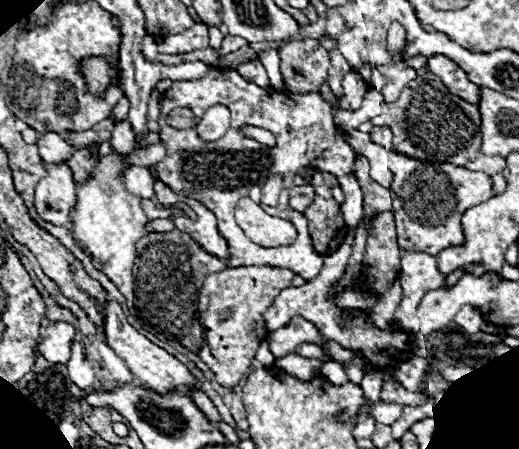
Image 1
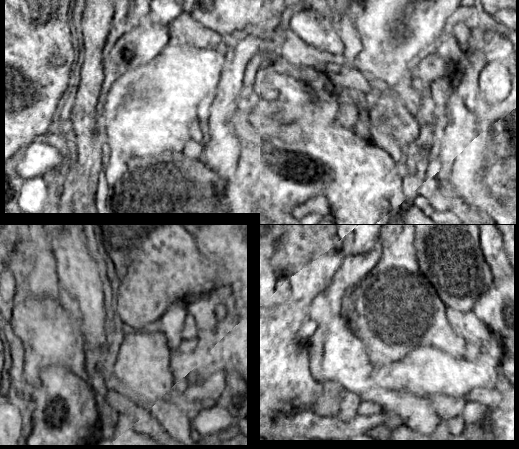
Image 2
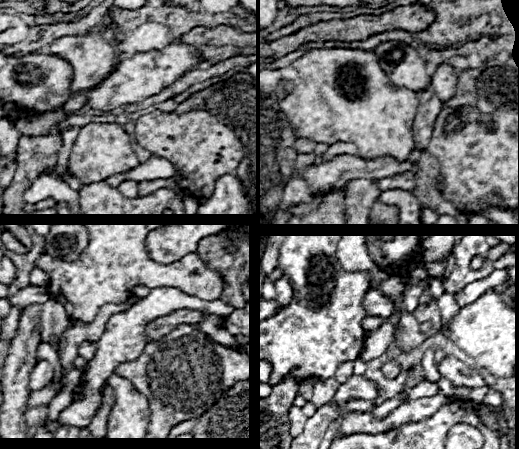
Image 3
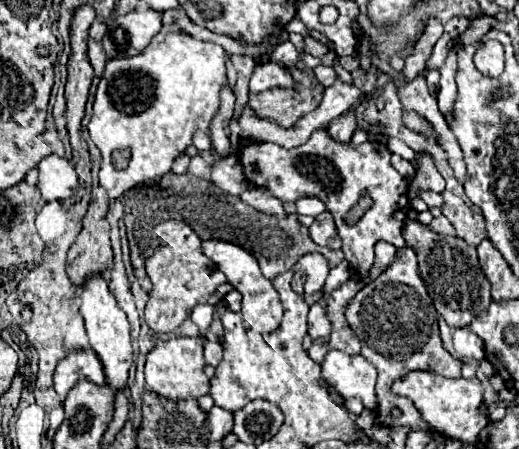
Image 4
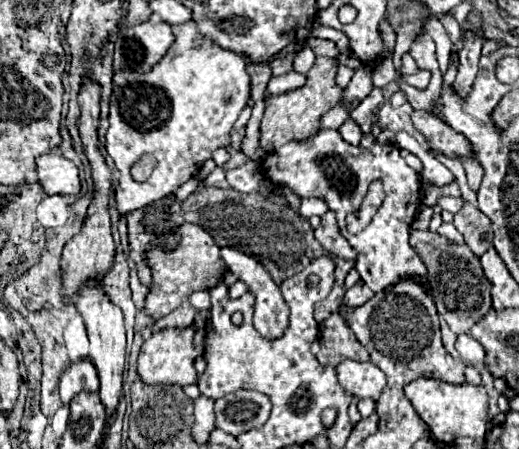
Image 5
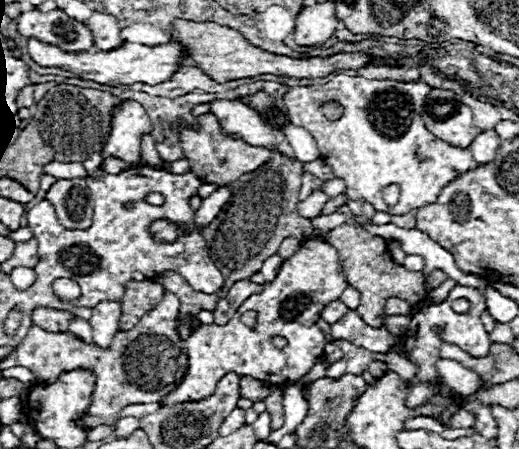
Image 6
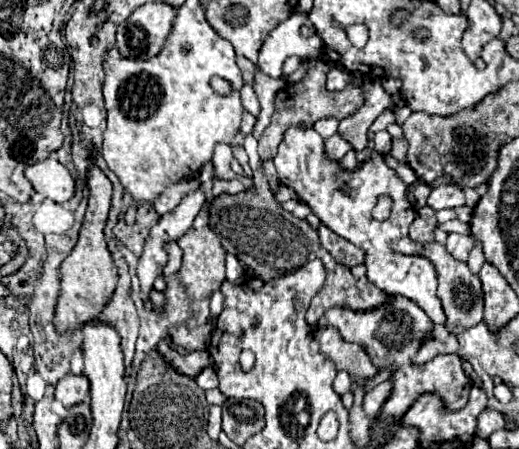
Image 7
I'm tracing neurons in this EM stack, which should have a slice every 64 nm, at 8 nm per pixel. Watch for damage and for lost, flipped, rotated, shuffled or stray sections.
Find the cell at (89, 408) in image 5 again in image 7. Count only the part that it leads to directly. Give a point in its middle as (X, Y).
(73, 433)

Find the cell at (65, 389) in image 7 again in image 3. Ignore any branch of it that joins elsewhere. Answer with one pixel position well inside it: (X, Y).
(92, 59)

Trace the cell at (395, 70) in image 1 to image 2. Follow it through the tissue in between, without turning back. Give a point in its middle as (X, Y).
(448, 217)

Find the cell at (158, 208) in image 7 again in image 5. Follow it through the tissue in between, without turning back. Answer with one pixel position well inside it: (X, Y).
(183, 193)

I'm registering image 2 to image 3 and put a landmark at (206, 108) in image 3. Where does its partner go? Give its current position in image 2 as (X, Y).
(126, 249)

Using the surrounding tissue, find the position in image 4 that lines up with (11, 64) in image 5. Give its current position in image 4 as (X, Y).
(3, 53)

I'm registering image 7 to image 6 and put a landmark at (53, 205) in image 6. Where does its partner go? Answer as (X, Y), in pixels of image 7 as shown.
(246, 437)

